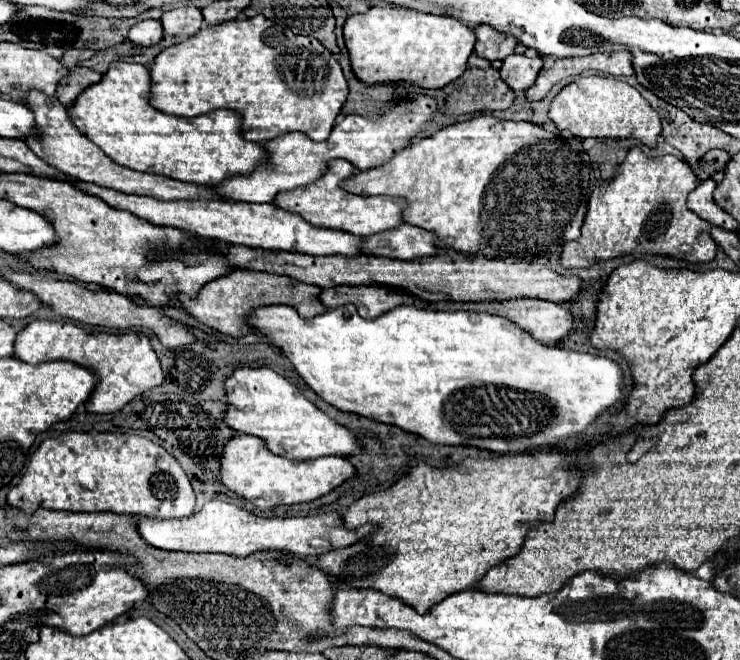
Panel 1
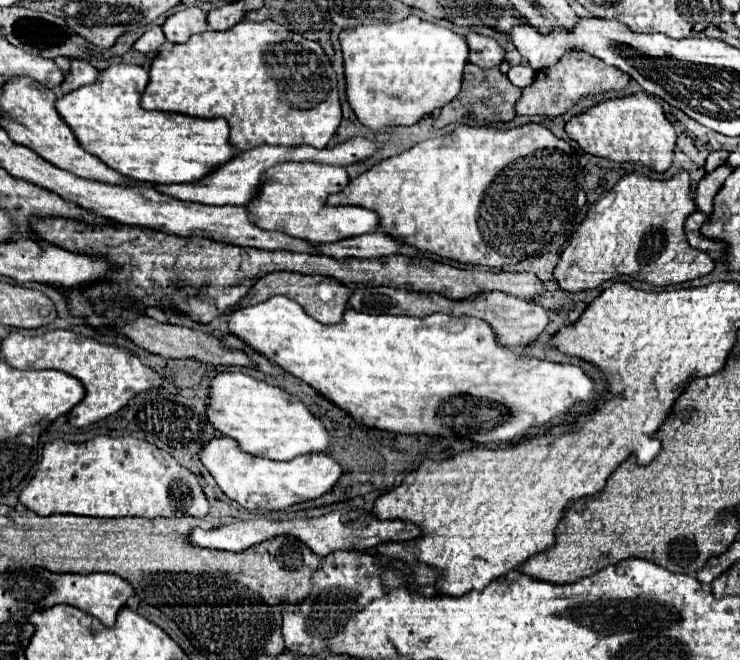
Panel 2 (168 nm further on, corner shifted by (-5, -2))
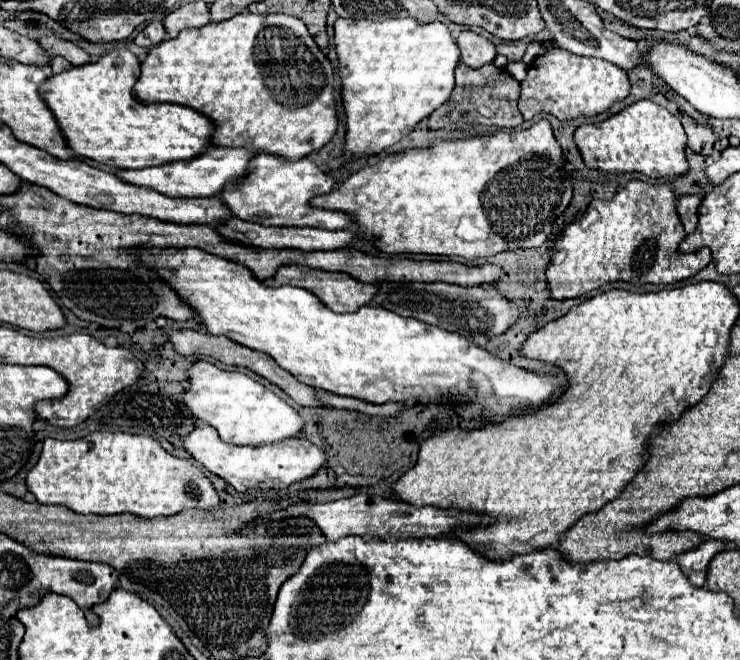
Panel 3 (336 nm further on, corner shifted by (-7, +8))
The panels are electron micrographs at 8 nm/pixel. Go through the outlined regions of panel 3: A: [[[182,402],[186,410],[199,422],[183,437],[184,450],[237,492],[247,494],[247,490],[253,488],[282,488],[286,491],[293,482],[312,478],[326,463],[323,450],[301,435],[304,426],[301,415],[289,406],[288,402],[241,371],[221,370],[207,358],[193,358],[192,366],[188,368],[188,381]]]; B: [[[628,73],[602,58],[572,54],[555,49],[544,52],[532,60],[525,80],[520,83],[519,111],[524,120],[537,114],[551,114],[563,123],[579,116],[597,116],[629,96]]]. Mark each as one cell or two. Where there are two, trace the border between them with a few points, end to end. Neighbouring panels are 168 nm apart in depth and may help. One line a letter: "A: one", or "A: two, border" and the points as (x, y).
A: two, border (199, 423), (207, 423), (220, 439), (235, 444), (259, 445), (300, 435)
B: one

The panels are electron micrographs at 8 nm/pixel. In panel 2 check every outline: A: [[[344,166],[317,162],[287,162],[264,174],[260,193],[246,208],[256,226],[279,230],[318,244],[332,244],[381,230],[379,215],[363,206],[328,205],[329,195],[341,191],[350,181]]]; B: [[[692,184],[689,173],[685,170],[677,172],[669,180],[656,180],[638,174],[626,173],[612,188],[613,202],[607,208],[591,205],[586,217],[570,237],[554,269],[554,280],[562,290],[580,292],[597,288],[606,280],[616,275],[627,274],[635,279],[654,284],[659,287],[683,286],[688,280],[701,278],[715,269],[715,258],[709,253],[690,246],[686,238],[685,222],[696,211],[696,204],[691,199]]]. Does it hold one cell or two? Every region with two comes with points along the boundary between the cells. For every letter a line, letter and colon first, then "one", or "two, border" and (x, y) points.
A: one
B: one

